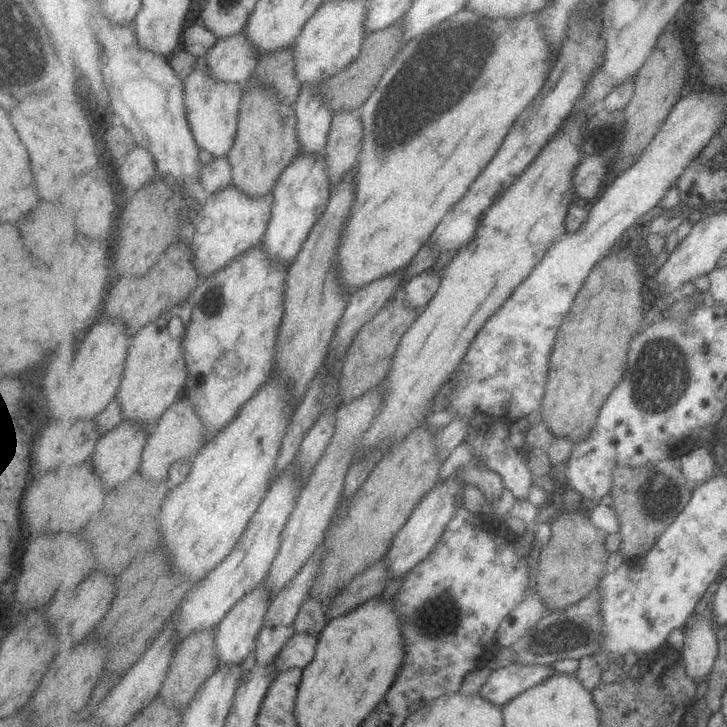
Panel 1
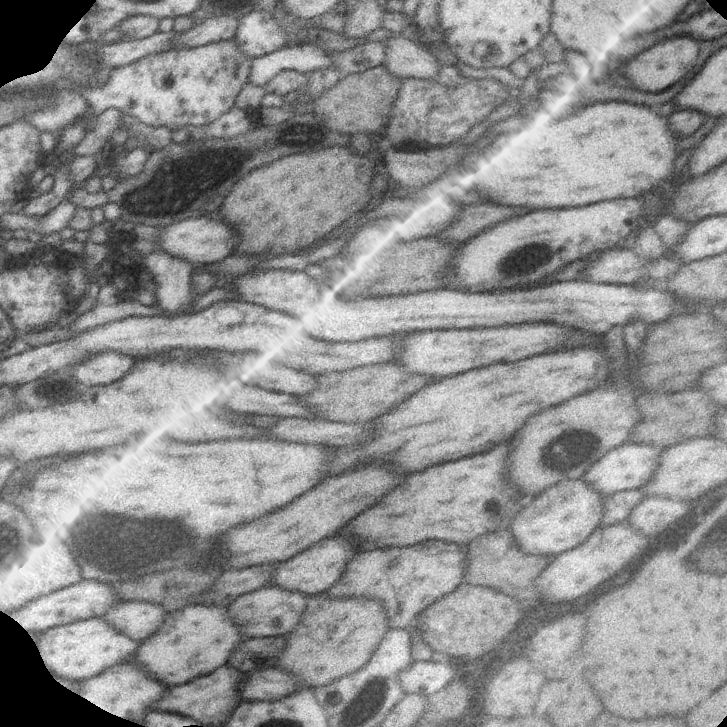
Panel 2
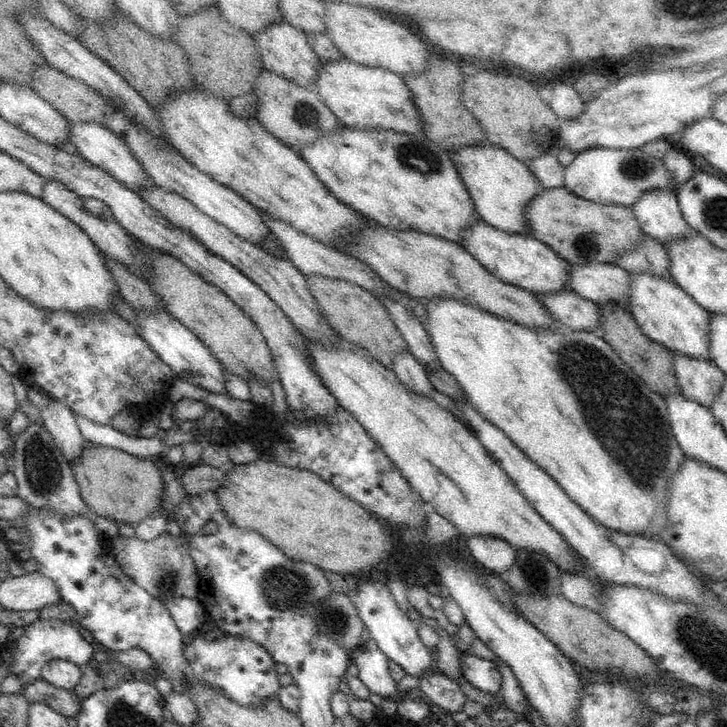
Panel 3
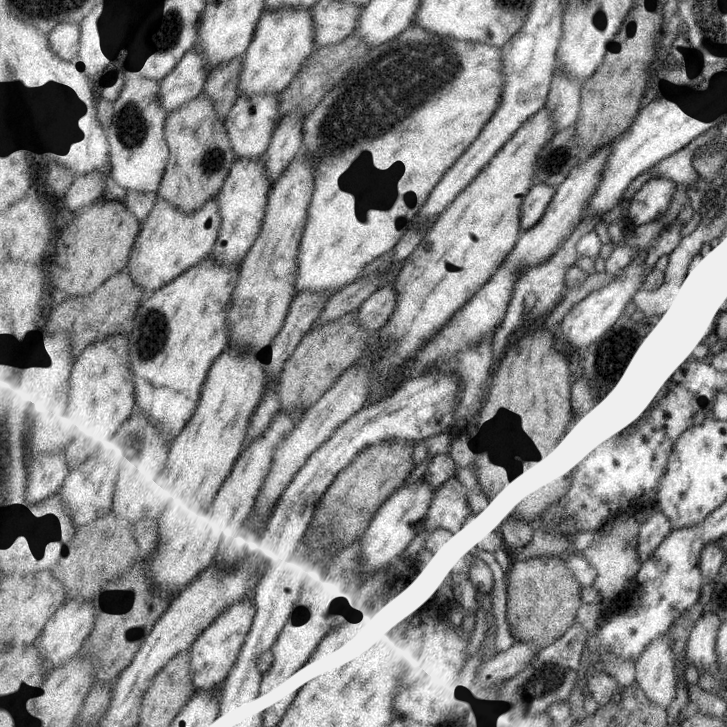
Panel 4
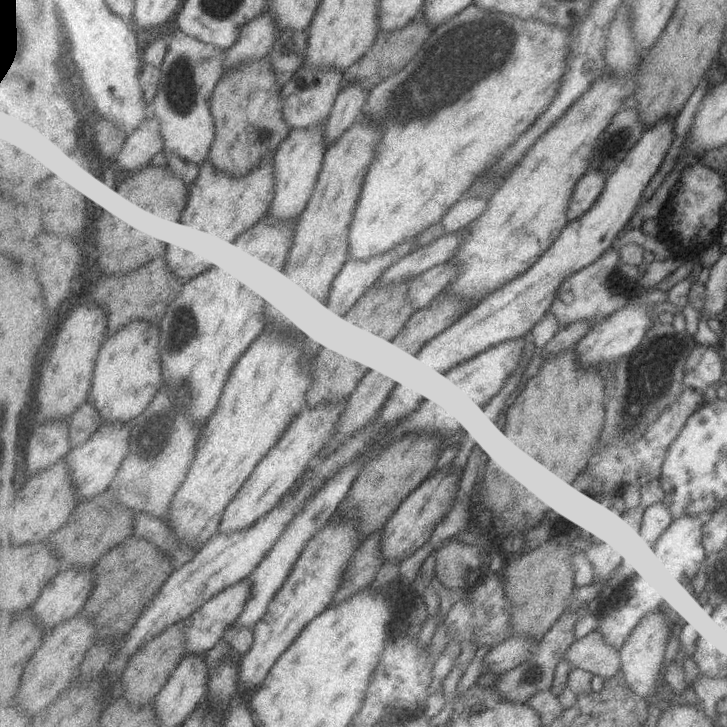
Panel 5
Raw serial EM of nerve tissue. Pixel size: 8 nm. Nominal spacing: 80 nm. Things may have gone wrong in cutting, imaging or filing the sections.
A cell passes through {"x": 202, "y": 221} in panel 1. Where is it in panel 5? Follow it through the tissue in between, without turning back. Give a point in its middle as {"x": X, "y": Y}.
{"x": 222, "y": 208}

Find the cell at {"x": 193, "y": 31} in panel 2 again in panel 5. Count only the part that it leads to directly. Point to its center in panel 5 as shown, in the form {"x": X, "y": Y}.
{"x": 717, "y": 532}

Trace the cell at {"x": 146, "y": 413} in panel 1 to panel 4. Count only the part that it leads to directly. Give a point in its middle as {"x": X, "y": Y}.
{"x": 104, "y": 397}

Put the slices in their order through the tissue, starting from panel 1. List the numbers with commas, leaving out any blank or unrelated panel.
1, 3, 4, 5, 2

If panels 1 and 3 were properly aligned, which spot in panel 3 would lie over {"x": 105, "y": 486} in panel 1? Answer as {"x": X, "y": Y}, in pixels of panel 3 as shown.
{"x": 247, "y": 24}

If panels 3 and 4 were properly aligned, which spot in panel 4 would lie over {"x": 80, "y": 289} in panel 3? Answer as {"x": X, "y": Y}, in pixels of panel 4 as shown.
{"x": 359, "y": 680}

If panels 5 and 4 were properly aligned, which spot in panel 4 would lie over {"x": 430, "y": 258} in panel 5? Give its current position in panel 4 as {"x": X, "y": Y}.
{"x": 389, "y": 276}

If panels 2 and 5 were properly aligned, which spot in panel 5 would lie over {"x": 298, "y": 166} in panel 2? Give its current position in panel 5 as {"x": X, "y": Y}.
{"x": 569, "y": 470}

